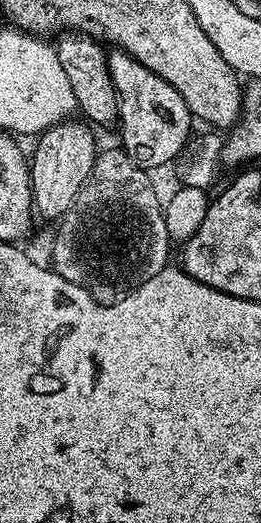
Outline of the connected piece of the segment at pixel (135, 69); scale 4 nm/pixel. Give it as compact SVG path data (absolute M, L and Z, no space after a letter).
M116 49L108 52L111 81L119 101L117 123L121 127L120 146L141 167L165 167L185 147L189 139L189 130L195 126L195 120L189 114L187 105L163 77L151 73L147 65L135 61L125 51Z

